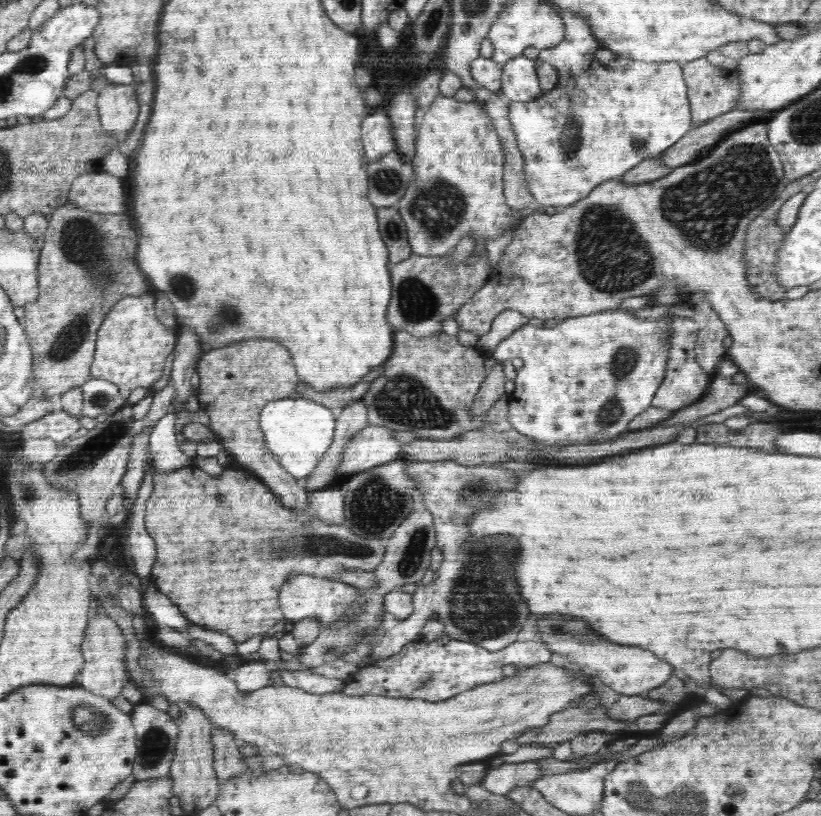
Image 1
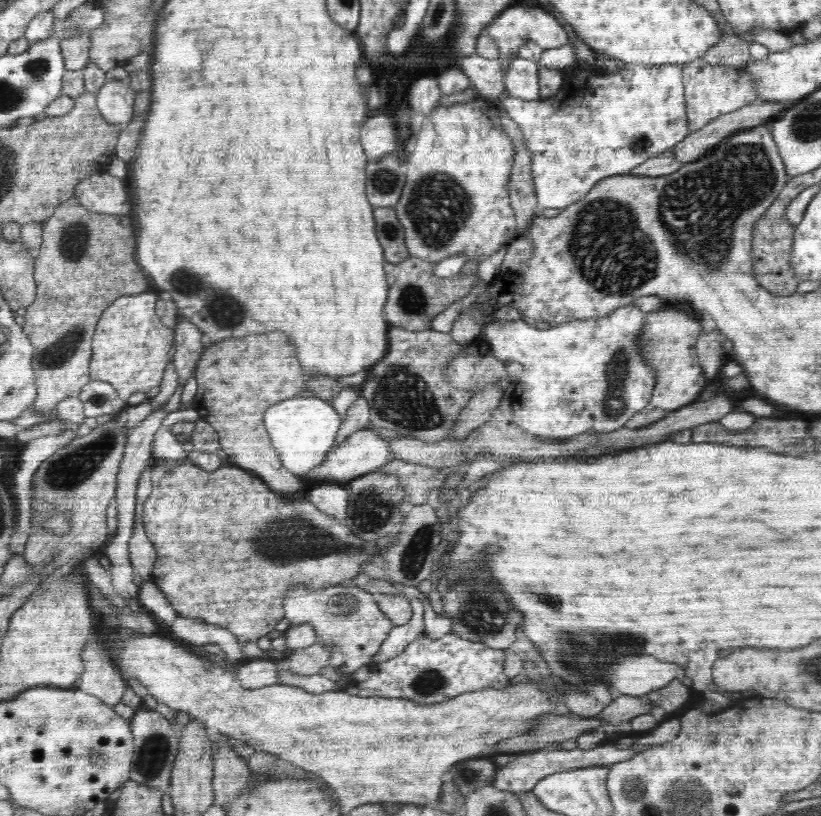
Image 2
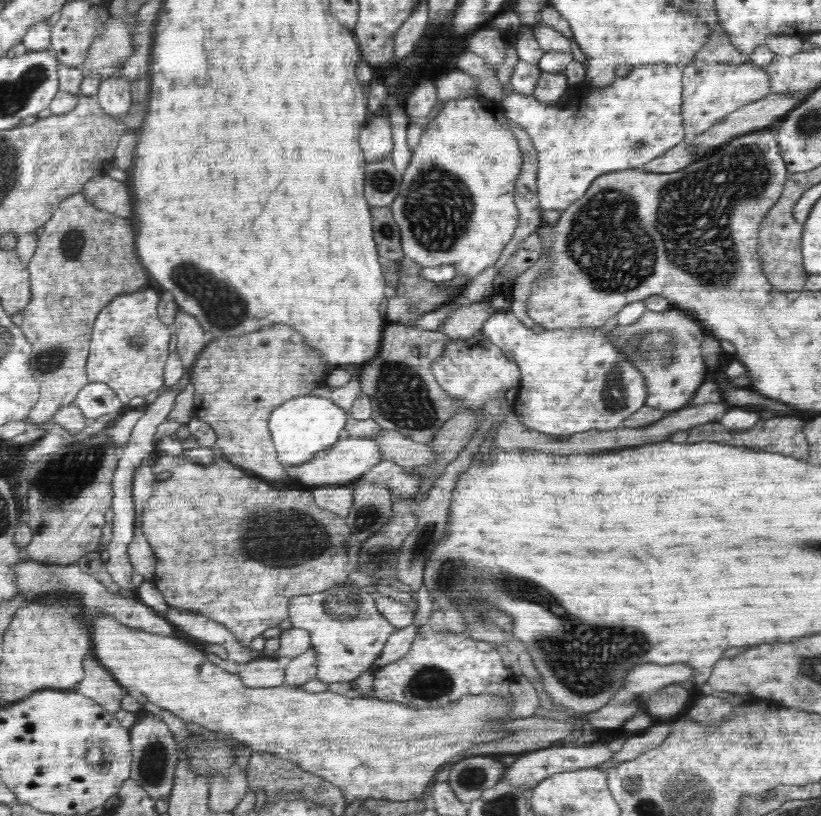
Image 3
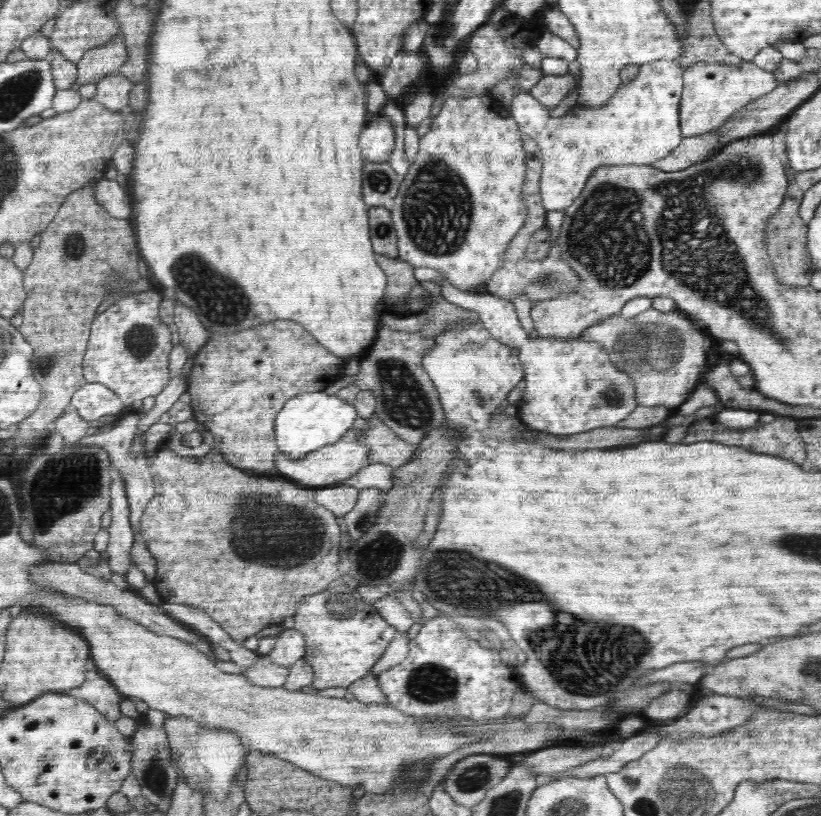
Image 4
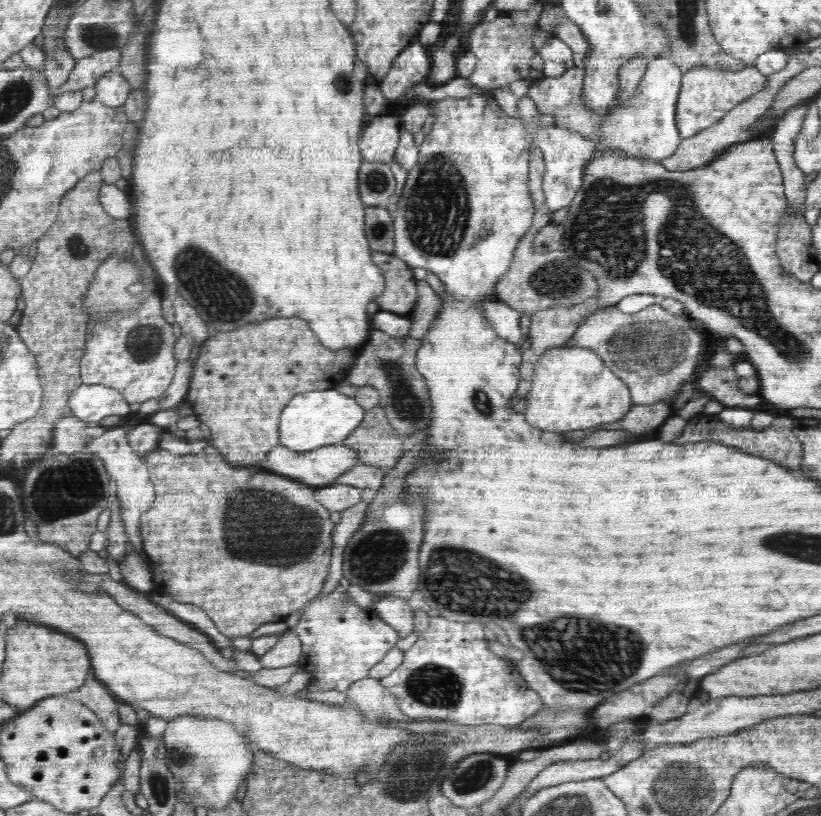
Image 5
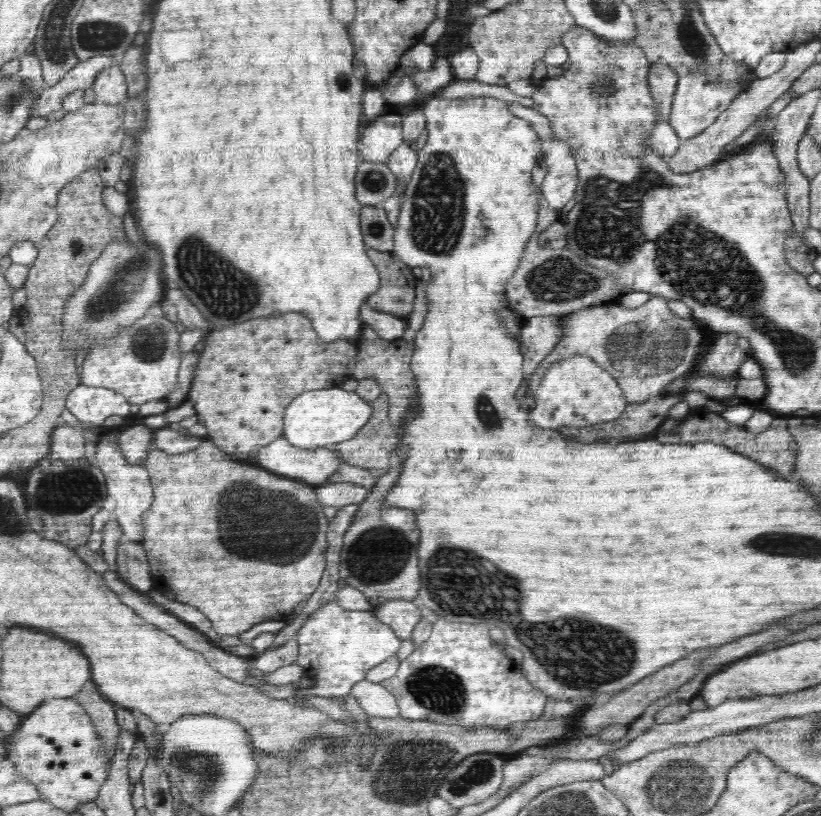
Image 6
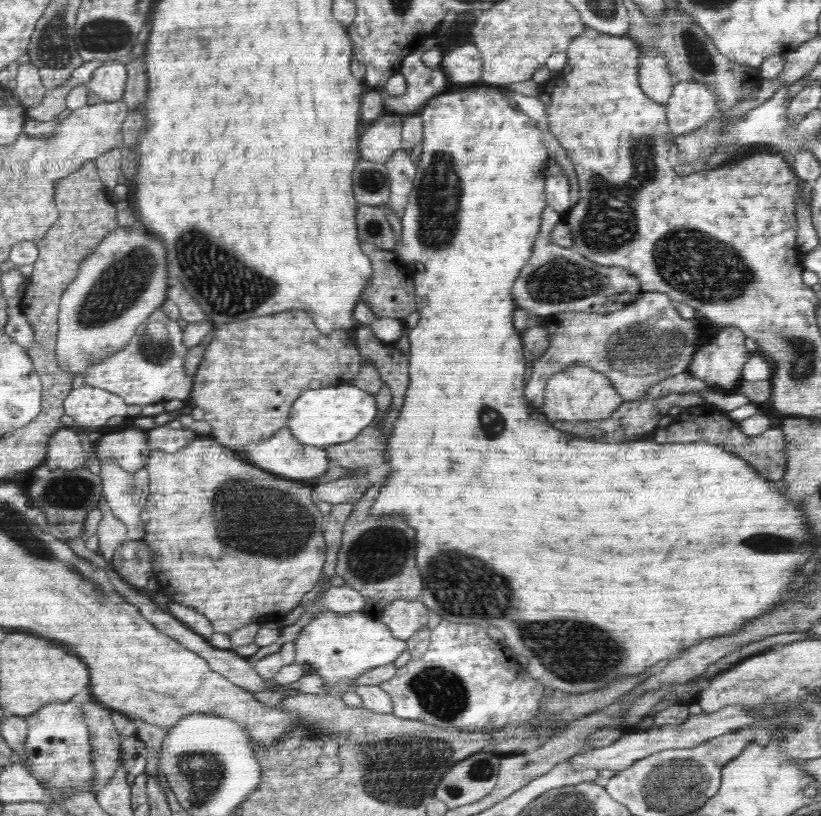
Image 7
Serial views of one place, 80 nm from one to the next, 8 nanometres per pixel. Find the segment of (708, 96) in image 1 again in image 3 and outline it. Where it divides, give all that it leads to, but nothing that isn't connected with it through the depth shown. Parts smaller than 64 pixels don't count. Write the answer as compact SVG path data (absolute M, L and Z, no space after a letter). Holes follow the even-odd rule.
M690 60L683 68L681 115L686 140L706 132L728 114L771 93L770 76L751 60L739 65Z

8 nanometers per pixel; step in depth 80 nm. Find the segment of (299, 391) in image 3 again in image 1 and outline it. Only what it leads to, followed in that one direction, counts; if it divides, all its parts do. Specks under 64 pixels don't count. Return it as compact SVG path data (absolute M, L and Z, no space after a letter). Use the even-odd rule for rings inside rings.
M251 338L209 350L198 361L200 384L194 406L209 416L209 428L218 436L229 455L230 465L252 471L280 498L283 506L304 512L310 508L306 479L294 478L268 451L264 431L260 427L260 412L269 402L295 395L300 382L290 351L276 340Z

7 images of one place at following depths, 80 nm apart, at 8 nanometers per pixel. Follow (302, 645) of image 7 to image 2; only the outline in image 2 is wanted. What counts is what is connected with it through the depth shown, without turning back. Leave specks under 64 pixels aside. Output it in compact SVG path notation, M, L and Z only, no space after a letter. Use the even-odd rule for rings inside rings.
M351 583L334 584L322 590L308 590L307 586L296 584L292 590L288 588L283 609L291 625L311 625L315 642L336 646L326 666L352 677L362 666L369 666L394 625L379 609L376 599L377 596Z

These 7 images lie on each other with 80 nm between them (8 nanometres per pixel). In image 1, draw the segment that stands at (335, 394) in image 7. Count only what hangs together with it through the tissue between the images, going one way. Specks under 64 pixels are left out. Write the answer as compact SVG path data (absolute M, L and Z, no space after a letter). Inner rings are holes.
M298 395L269 402L260 412L260 427L264 431L268 451L274 454L284 470L297 479L306 479L314 472L332 444L335 426L330 408Z

